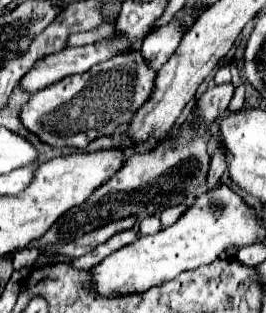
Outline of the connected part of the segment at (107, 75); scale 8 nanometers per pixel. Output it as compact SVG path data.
M139 49L115 55L113 59L91 67L83 75L65 77L61 83L37 91L23 107L21 121L43 143L85 149L93 139L113 135L117 129L127 127L131 115L143 107L147 97L151 97L155 75L157 71L151 71L151 67L143 63Z

